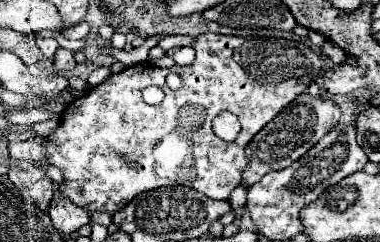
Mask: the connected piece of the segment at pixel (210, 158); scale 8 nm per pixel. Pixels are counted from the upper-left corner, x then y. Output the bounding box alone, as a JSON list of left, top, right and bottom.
[45,32,321,214]

